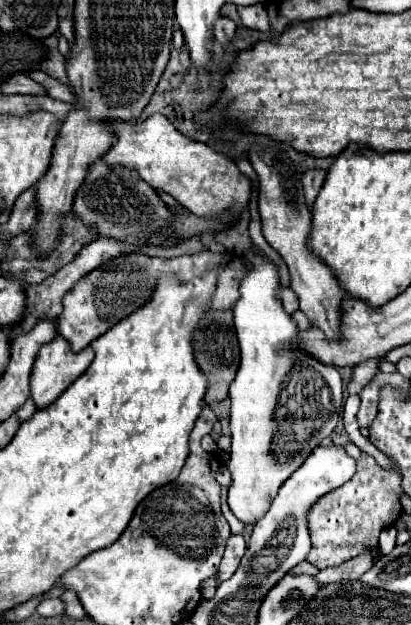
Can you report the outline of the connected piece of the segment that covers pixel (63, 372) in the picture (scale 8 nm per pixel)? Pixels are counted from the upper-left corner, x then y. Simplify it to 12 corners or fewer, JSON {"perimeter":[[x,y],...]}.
{"perimeter":[[59,337],[41,347],[31,397],[51,405],[95,357]]}

